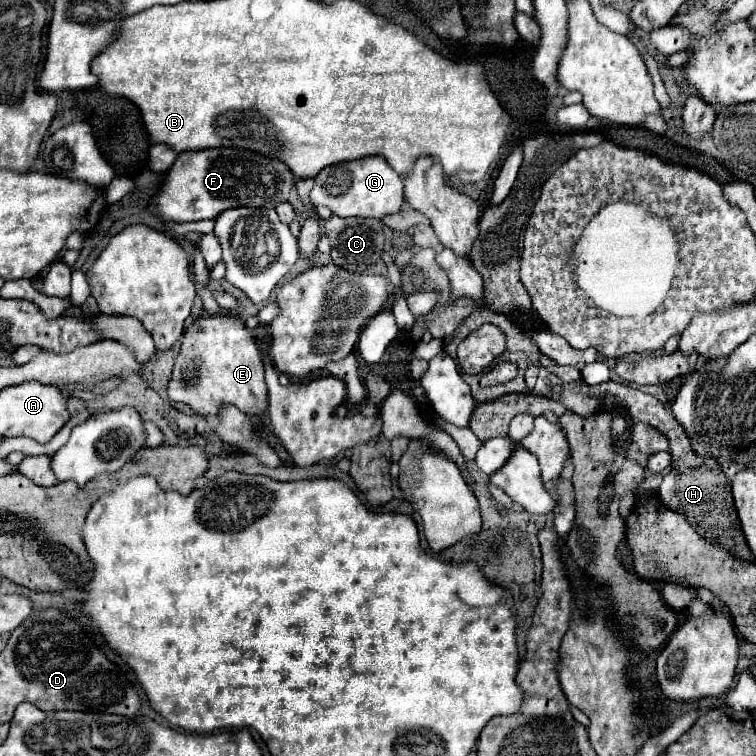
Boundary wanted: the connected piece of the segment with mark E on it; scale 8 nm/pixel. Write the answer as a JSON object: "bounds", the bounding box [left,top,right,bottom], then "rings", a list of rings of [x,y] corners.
{"bounds":[167,311,267,417],"rings":[[[227,311],[203,313],[193,319],[183,333],[167,395],[171,401],[191,405],[193,411],[203,417],[217,415],[221,403],[231,403],[247,415],[263,417],[267,409],[267,385],[263,373],[261,351],[251,331],[243,325],[243,319]]]}

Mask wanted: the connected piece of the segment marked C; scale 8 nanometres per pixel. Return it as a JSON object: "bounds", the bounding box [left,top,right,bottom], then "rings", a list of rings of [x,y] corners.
{"bounds":[323,215,385,273],"rings":[[[333,215],[331,219],[325,221],[323,233],[331,241],[331,259],[335,265],[353,271],[353,273],[363,273],[369,267],[373,267],[383,253],[385,247],[385,225],[381,219],[363,219],[363,217],[337,217]]]}

